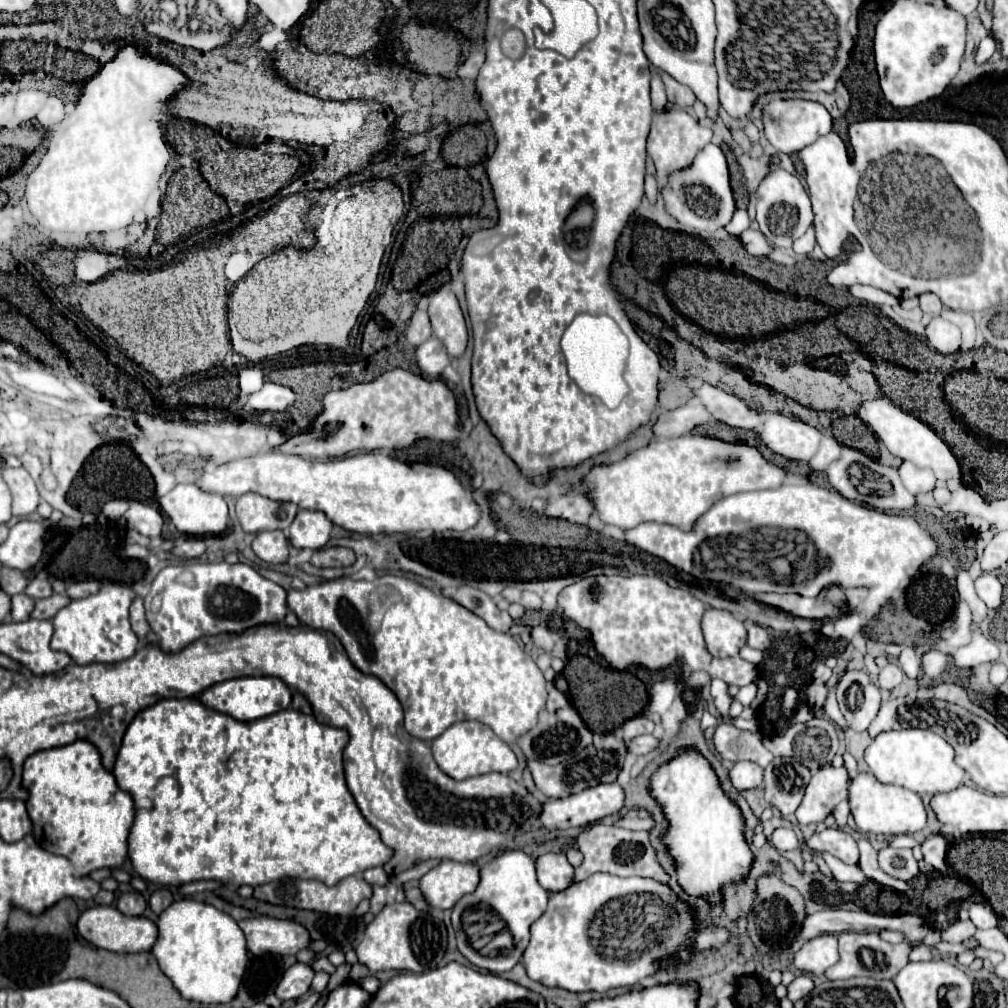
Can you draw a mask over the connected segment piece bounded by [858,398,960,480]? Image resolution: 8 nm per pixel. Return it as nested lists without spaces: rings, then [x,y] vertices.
[[[878,398],[878,400],[872,400],[872,402],[864,402],[860,406],[858,414],[878,436],[880,450],[878,460],[883,465],[898,468],[904,460],[910,460],[918,468],[930,468],[936,474],[938,480],[960,478],[960,460],[952,454],[948,444],[934,430],[930,430],[924,422],[914,418],[912,414],[902,412],[888,398]]]

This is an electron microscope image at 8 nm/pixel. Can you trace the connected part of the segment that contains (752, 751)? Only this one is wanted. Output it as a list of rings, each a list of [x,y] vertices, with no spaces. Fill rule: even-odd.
[[[716,724],[716,730],[714,730],[710,742],[712,742],[716,754],[728,762],[750,760],[750,762],[756,762],[758,766],[766,768],[774,758],[764,748],[762,736],[758,732],[738,730],[728,724]]]

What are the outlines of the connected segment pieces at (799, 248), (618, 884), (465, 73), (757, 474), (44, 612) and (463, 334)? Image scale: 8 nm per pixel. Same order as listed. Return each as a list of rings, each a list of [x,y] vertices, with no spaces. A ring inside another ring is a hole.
[[[810,226],[806,234],[794,242],[792,248],[796,254],[810,254],[814,246],[816,246],[816,232],[814,232],[814,226]]]
[[[596,872],[572,884],[564,892],[550,896],[546,912],[530,928],[532,938],[522,962],[528,976],[548,988],[564,988],[568,992],[608,992],[612,988],[630,988],[662,968],[678,968],[688,964],[698,952],[724,944],[734,932],[734,926],[718,928],[712,918],[706,918],[706,926],[698,930],[694,920],[684,922],[684,912],[690,914],[692,908],[664,882],[654,878],[620,878],[614,874]]]
[[[474,52],[474,54],[470,54],[470,56],[464,60],[464,64],[458,68],[458,76],[460,76],[460,78],[470,78],[470,80],[474,80],[474,78],[478,76],[484,60],[486,60],[486,54],[484,54],[484,52]]]
[[[686,434],[672,440],[654,440],[618,462],[592,466],[574,486],[574,492],[584,494],[606,524],[634,528],[654,520],[688,530],[714,502],[736,492],[778,488],[784,476],[782,468],[768,464],[752,446]]]
[[[52,594],[48,600],[36,600],[36,608],[32,612],[32,618],[54,618],[54,614],[68,604],[68,596]]]
[[[446,288],[432,292],[428,314],[432,322],[432,334],[444,342],[448,356],[462,356],[468,342],[468,328],[454,292]]]

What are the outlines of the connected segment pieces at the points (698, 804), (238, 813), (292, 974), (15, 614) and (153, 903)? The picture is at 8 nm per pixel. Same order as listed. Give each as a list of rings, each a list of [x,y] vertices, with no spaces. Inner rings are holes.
[[[694,750],[674,758],[656,772],[652,776],[650,794],[662,802],[664,814],[670,820],[666,842],[670,854],[678,862],[680,886],[692,896],[716,902],[720,886],[726,882],[738,882],[746,876],[754,860],[754,854],[744,842],[742,814],[738,806],[734,806],[720,790],[712,766]]]
[[[182,698],[182,700],[160,700],[142,712],[136,714],[132,724],[128,726],[116,764],[114,764],[114,776],[122,790],[130,792],[136,802],[136,818],[130,828],[128,838],[128,856],[132,860],[134,870],[148,882],[160,884],[160,886],[182,886],[188,882],[198,880],[218,880],[218,882],[232,882],[232,884],[250,884],[260,886],[268,880],[278,880],[284,876],[296,876],[296,878],[314,878],[328,886],[340,882],[346,876],[364,872],[372,866],[382,866],[390,856],[392,850],[380,840],[380,834],[376,828],[372,828],[366,818],[360,814],[352,794],[346,788],[344,770],[342,770],[342,750],[348,744],[348,732],[344,728],[334,728],[316,722],[314,716],[306,716],[294,708],[280,710],[272,716],[252,720],[252,722],[240,722],[234,720],[228,714],[222,714],[218,710],[212,710],[204,706],[196,698]]]
[[[302,962],[292,964],[292,966],[284,972],[280,984],[276,986],[276,996],[282,998],[282,1000],[286,1000],[286,1002],[288,1002],[288,1000],[298,1000],[298,998],[302,998],[304,994],[308,994],[310,982],[312,982],[314,974],[316,974],[316,972],[314,972],[314,968],[312,968],[310,964],[302,964]]]
[[[14,594],[10,598],[12,602],[12,608],[10,608],[10,618],[14,622],[22,622],[22,620],[28,620],[30,618],[30,612],[34,608],[34,600],[26,594]]]
[[[156,890],[152,896],[150,896],[150,908],[152,908],[152,912],[156,912],[156,914],[160,914],[164,908],[168,908],[168,904],[172,904],[172,900],[174,900],[174,896],[172,896],[172,892],[170,890]]]

